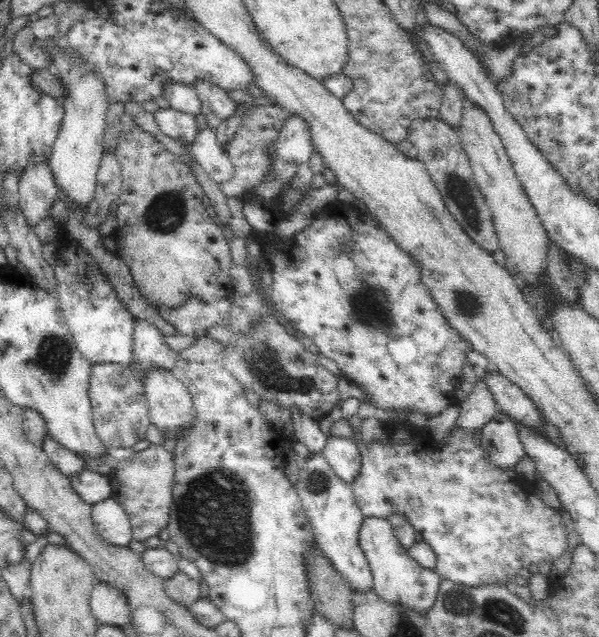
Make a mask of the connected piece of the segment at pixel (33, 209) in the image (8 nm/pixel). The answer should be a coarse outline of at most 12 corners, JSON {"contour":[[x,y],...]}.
{"contour":[[49,160],[20,173],[19,207],[34,229],[58,199]]}

